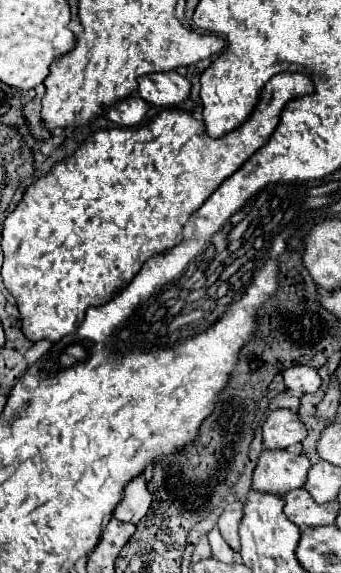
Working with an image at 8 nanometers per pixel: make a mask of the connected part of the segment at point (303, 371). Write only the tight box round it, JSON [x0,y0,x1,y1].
[282,365,322,393]

